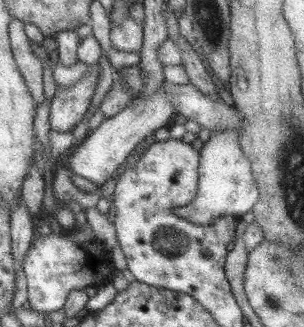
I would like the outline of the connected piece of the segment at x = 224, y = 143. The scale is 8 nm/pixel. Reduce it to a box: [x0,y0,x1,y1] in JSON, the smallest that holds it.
[172,132,260,226]

